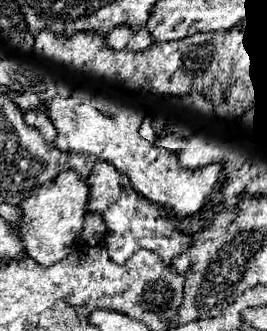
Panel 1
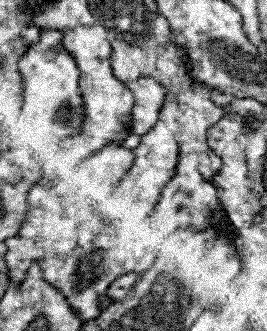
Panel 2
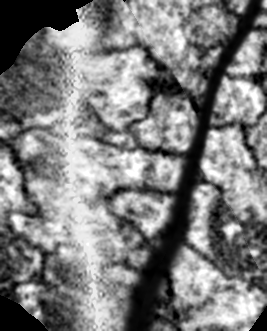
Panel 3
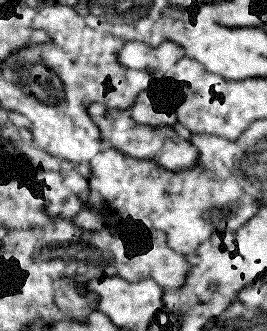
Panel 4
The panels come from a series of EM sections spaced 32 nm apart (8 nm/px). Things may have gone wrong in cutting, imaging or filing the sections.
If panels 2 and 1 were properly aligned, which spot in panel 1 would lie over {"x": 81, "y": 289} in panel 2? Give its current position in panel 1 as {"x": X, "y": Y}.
{"x": 5, "y": 74}

